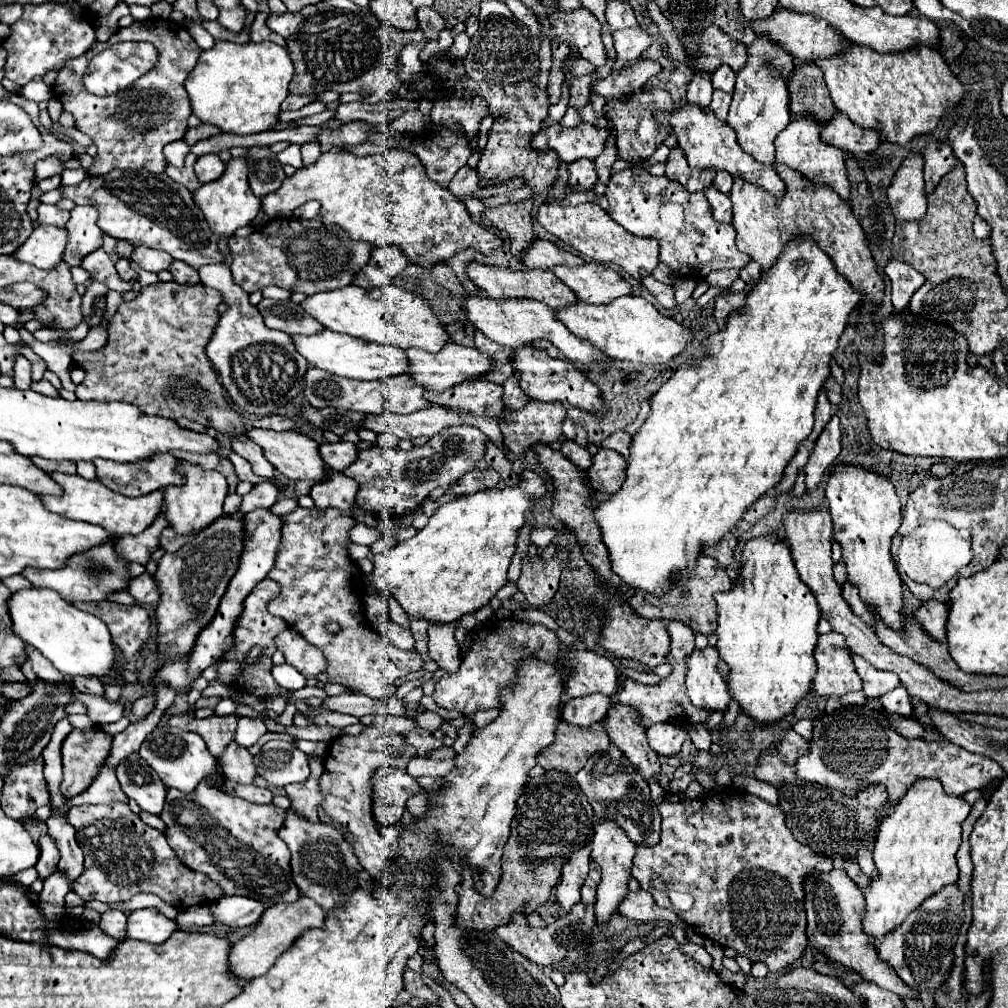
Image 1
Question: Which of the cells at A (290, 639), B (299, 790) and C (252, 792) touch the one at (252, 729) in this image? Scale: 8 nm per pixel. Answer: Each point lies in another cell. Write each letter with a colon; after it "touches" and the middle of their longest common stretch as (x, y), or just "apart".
A: apart
B: apart
C: apart

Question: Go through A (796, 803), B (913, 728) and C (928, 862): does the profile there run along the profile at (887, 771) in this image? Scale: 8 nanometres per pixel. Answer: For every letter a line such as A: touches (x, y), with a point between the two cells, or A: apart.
A: touches (835, 787)
B: touches (899, 733)
C: touches (921, 779)

